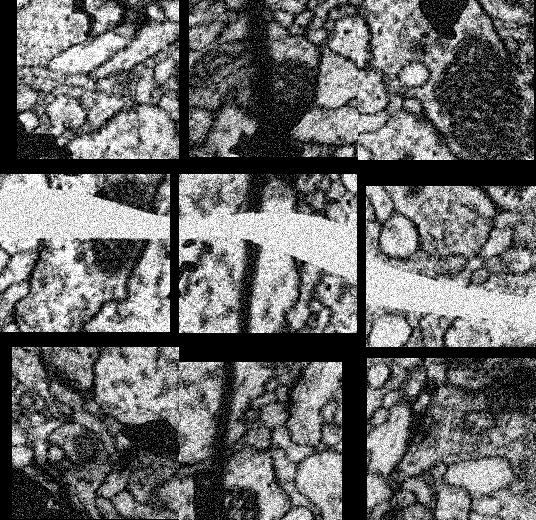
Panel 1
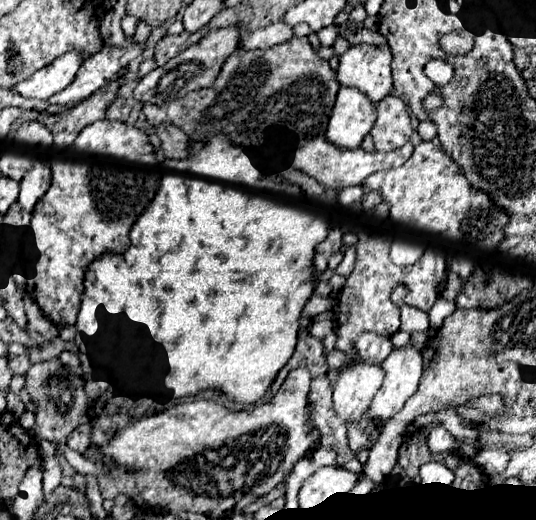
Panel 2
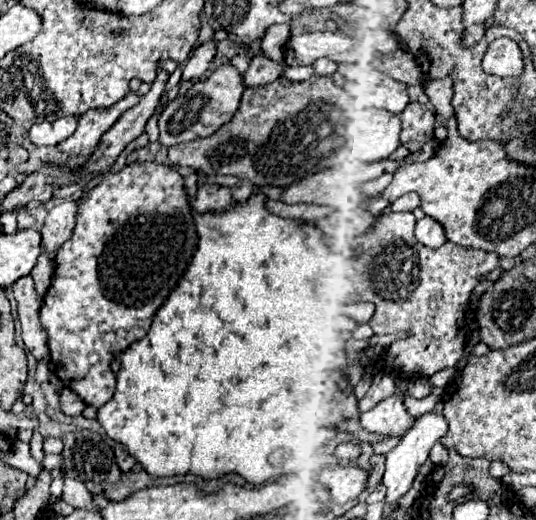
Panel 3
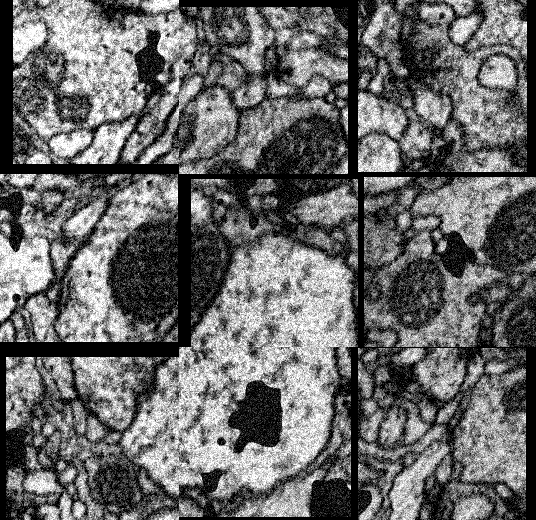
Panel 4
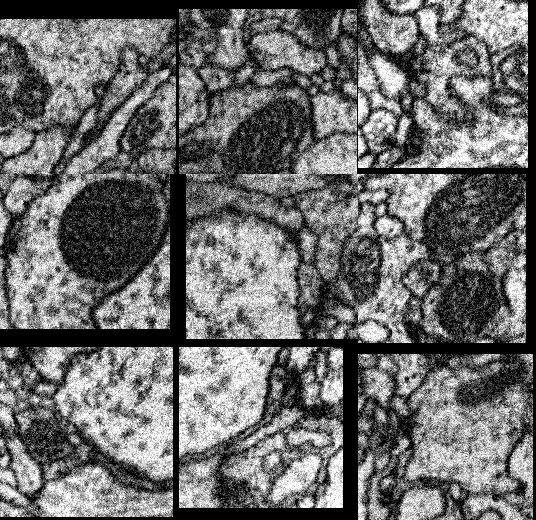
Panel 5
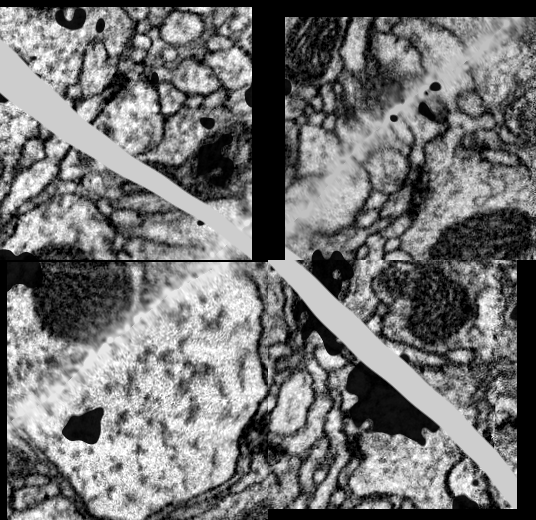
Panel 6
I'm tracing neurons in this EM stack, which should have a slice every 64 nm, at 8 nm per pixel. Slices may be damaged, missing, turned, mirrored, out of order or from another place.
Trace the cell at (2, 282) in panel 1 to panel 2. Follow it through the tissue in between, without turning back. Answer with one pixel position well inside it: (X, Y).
(37, 182)

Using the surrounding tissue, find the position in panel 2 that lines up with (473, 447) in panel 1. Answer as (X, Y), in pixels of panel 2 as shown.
(483, 379)

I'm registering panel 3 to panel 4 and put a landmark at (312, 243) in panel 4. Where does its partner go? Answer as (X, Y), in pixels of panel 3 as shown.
(288, 229)

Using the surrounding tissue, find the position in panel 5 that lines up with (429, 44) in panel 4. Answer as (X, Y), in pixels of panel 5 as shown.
(399, 27)

